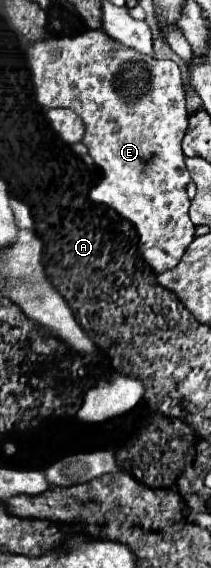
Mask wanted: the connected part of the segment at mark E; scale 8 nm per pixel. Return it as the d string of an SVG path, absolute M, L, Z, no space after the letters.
M88 30L74 38L46 38L28 46L26 58L36 88L36 100L44 108L70 108L86 126L82 144L88 148L90 158L102 168L102 180L90 190L90 198L130 220L136 226L140 248L156 246L180 260L194 240L194 224L188 216L190 200L186 196L190 174L180 148L188 128L188 112L178 64L126 48L102 30Z

